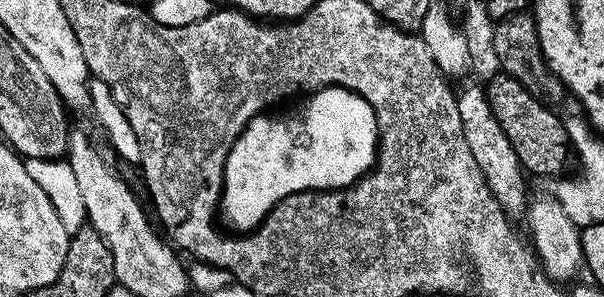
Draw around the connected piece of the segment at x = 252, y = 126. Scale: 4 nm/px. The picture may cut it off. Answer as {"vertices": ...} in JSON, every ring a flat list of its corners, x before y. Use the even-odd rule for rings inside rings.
{"vertices":[[340,86,314,91,307,100,288,118,254,118,233,144,225,160,221,199,222,221,224,218,232,231,254,232,281,200,306,190,346,190,374,167,379,152,379,124,369,103,360,94]]}

